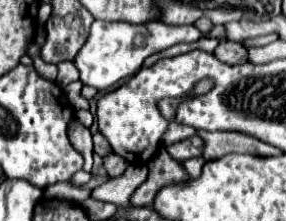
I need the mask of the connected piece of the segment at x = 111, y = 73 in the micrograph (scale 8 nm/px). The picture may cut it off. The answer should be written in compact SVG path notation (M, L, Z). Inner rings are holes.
M93 21L91 25L91 35L87 37L83 49L75 55L73 63L79 69L79 79L83 85L91 85L97 91L103 91L111 85L115 85L121 79L127 79L135 75L143 61L157 53L163 51L175 43L191 43L205 37L195 25L183 25L183 27L171 27L163 23L149 23L149 25L133 25L133 23L107 23L107 21Z

